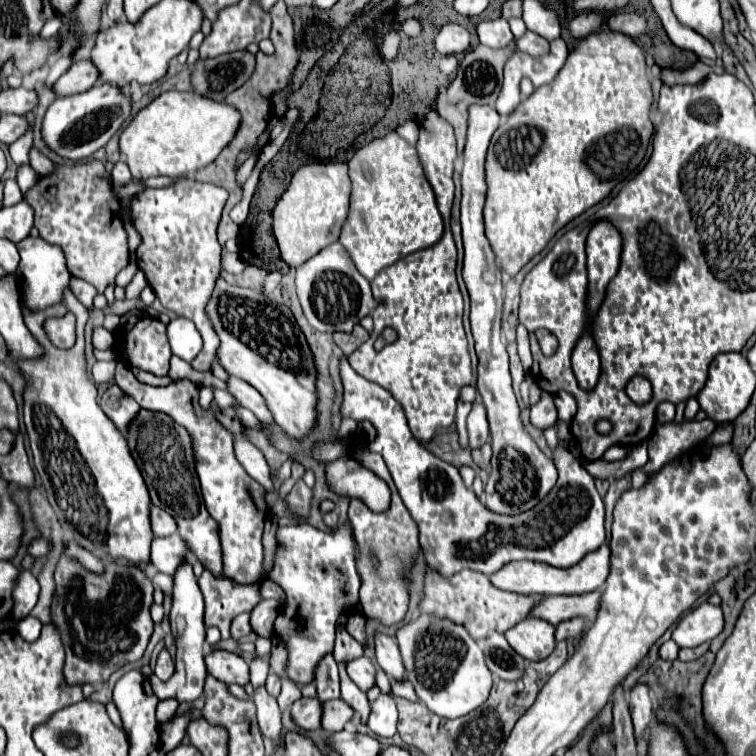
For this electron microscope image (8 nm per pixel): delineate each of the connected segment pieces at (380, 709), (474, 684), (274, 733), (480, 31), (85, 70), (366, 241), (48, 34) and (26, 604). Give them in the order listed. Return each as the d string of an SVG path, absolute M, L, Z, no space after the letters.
M379 695L379 699L371 703L367 725L379 737L393 737L397 733L397 707L393 695Z
M419 615L417 621L411 621L397 631L397 641L409 683L419 701L423 701L433 713L457 719L487 701L491 691L491 671L485 665L483 651L463 627L457 627L457 623L449 619Z
M259 687L255 691L255 705L257 705L257 721L261 727L261 733L271 739L277 747L285 747L283 739L283 725L281 725L281 709L277 705L277 699L271 697L265 687Z
M503 17L493 19L493 21L481 21L477 25L477 35L479 35L479 41L491 49L507 47L509 41L513 41L509 23Z
M81 59L81 61L75 61L69 67L69 71L53 83L51 89L57 97L65 97L65 95L83 93L91 89L95 83L97 83L97 69L89 59Z
M391 131L381 139L373 139L357 149L347 165L353 191L339 243L349 251L351 261L365 279L371 281L383 267L441 239L443 219L435 195L421 173L415 147L403 137Z
M55 15L52 19L48 20L45 23L40 33L40 37L42 39L49 39L53 37L59 32L61 26L62 26L62 22L60 17L58 15Z
M21 571L15 587L13 587L13 611L11 615L15 619L25 619L31 609L35 607L39 597L39 583L37 579L31 575L31 571Z

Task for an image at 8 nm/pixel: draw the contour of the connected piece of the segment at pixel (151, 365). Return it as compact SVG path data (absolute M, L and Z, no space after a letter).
M141 315L141 319L131 329L119 329L115 337L113 351L117 359L127 367L137 367L141 371L149 371L157 377L169 373L171 349L165 335L167 327L149 315Z

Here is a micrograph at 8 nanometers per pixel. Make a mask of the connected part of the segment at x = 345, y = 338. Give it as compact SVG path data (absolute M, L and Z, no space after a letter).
M357 325L357 329L353 333L341 333L341 351L345 355L351 355L361 343L365 343L365 339L369 339L369 331L365 331L361 325Z

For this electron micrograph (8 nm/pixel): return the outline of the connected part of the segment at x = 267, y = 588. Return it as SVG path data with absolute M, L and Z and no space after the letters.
M263 581L259 585L259 593L261 593L261 599L275 599L279 603L285 601L285 593L281 593L281 587L269 583L269 581Z

